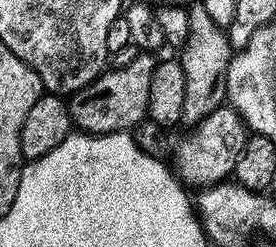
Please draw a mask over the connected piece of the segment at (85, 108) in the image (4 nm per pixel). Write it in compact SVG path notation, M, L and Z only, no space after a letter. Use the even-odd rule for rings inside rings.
M137 53L136 59L125 66L105 69L86 88L67 99L72 125L85 134L118 134L135 131L148 118L150 80L154 77L157 59L151 53Z

